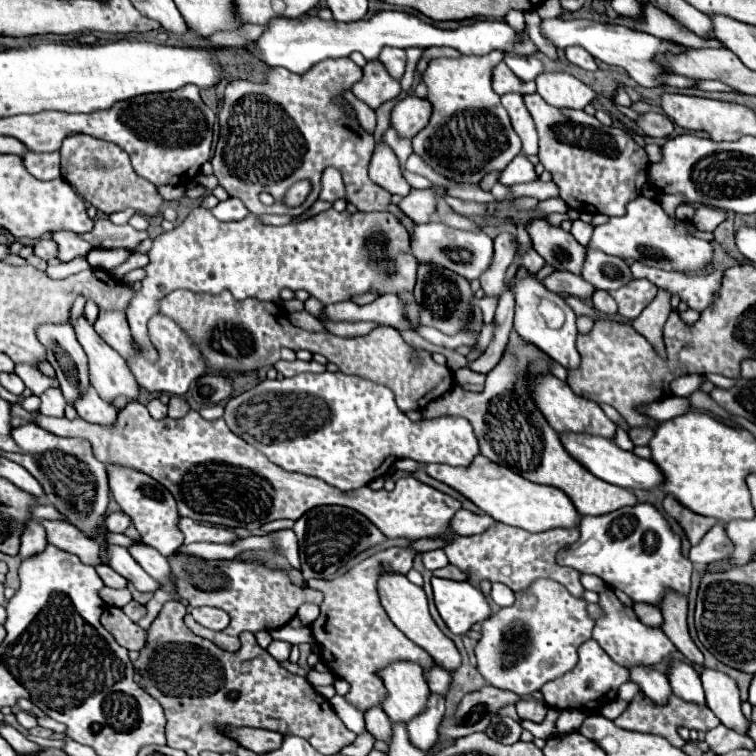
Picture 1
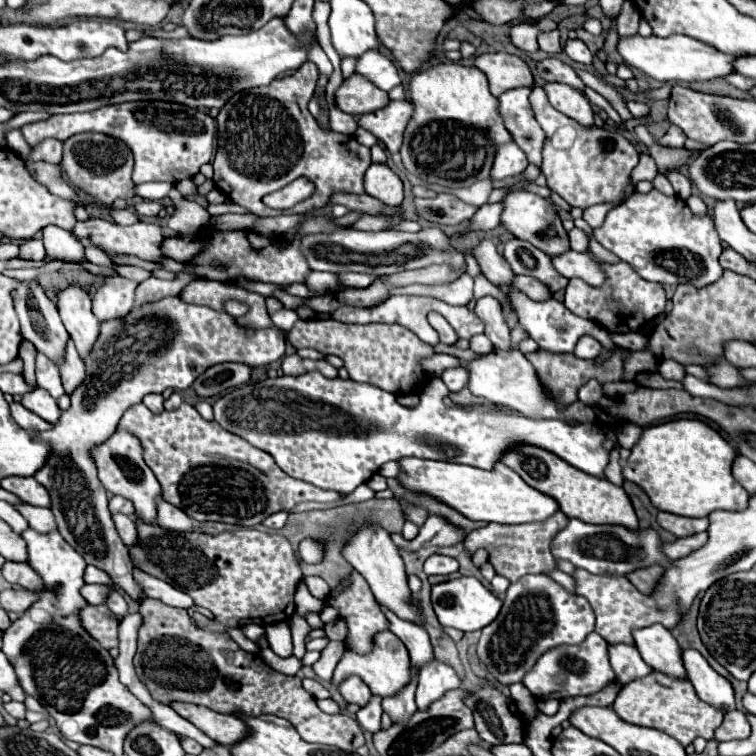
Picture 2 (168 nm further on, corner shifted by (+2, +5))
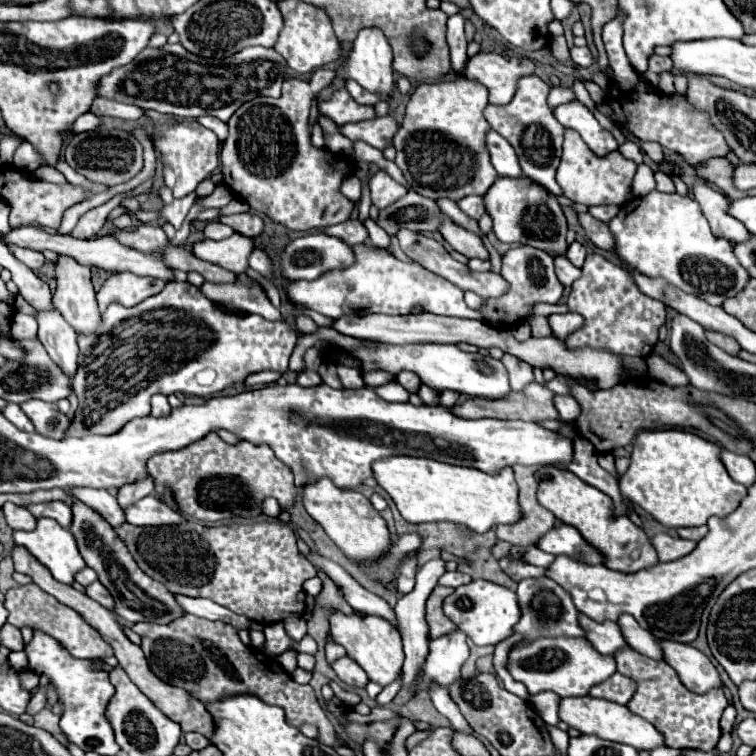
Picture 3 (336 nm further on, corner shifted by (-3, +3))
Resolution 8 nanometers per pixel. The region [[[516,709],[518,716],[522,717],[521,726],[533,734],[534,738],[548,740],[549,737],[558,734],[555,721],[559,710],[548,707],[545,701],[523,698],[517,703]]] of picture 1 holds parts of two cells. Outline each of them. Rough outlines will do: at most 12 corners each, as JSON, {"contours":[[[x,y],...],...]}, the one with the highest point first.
{"contours":[[[523,698],[516,705],[524,720],[543,722],[548,706],[545,701]],[[548,707],[543,722],[522,719],[524,730],[534,738],[548,740],[558,734],[555,727],[559,710]]]}

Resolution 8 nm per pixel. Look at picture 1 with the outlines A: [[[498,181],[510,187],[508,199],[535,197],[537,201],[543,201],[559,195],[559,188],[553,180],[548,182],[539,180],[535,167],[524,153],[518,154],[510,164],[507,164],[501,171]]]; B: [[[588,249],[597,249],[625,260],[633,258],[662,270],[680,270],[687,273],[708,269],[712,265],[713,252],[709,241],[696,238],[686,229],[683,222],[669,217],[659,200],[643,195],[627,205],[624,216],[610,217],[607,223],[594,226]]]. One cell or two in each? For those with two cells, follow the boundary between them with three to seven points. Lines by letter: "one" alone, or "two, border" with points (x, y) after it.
A: two, border (538, 179), (514, 184), (510, 187)
B: one

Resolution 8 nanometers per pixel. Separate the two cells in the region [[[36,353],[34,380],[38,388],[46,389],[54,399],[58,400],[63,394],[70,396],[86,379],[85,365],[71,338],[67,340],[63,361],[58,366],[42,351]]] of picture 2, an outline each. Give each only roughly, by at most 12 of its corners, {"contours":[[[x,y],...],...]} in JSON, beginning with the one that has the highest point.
{"contours":[[[71,338],[58,369],[66,395],[86,379]],[[37,350],[34,378],[58,400],[66,394],[54,361]]]}

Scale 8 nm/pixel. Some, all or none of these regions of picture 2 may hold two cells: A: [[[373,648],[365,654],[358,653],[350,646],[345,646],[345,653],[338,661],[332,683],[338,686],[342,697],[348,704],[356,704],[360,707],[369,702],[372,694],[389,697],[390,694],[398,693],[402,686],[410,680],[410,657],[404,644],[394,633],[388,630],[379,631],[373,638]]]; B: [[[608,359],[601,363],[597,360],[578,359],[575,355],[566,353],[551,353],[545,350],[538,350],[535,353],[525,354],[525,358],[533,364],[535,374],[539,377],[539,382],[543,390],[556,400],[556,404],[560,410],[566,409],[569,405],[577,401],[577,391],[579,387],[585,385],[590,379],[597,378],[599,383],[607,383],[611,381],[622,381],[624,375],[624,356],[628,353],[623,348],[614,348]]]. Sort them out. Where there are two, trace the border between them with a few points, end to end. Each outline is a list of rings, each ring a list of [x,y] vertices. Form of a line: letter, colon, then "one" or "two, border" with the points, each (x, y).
A: two, border (338, 686), (344, 678), (353, 673), (364, 682), (372, 693)
B: one

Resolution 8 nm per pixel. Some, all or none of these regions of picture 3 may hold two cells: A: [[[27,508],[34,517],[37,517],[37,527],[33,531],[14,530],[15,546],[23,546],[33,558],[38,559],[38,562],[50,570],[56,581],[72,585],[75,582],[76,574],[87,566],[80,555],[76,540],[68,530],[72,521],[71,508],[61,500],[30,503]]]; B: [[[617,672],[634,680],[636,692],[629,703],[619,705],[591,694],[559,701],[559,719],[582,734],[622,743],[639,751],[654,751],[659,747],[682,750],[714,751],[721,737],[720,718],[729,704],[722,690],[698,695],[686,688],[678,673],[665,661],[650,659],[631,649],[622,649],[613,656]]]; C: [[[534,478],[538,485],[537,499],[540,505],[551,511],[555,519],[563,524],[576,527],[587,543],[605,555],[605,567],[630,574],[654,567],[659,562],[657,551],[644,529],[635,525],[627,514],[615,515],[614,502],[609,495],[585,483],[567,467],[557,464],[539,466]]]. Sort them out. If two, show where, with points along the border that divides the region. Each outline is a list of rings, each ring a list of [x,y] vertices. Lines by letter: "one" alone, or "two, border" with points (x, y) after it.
A: two, border (37, 518), (53, 518), (67, 528)
B: two, border (624, 706), (645, 721), (650, 722), (662, 734), (667, 745)
C: one

